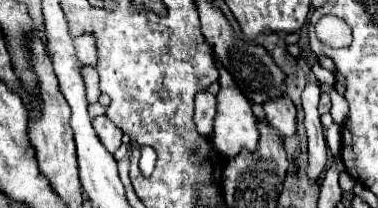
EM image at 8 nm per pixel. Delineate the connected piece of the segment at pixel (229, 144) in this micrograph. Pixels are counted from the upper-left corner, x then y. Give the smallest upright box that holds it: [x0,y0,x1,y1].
[212,60,258,158]

